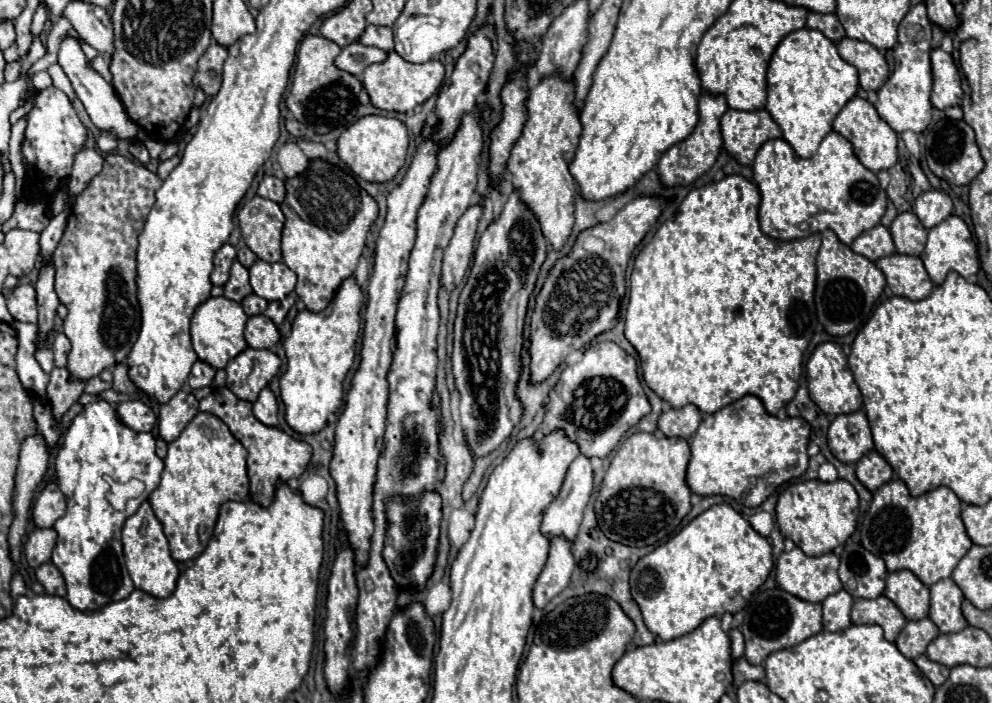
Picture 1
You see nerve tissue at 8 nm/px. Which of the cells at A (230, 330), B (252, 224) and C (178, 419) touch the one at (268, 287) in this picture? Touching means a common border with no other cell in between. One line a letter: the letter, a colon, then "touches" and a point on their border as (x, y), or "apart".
A: apart
B: touches (268, 261)
C: apart

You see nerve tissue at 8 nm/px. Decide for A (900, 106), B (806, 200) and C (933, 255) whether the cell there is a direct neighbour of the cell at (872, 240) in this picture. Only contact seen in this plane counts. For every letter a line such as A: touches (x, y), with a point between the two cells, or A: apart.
A: apart
B: touches (863, 231)
C: apart

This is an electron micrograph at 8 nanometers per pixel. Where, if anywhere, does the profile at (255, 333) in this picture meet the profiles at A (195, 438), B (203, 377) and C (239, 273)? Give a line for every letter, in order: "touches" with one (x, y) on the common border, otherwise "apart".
A: apart
B: apart
C: apart

